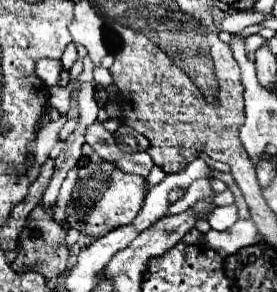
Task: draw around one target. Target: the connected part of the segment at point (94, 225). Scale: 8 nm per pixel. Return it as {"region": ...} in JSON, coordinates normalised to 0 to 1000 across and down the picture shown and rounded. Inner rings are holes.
{"region":[[[375,548],[318,555],[282,582],[282,623],[260,651],[260,692],[245,699],[245,781],[267,781],[332,815],[368,815],[397,788],[448,774],[491,747],[505,705],[520,699],[520,651],[527,616],[513,603],[448,596],[412,562],[390,562]]]}

